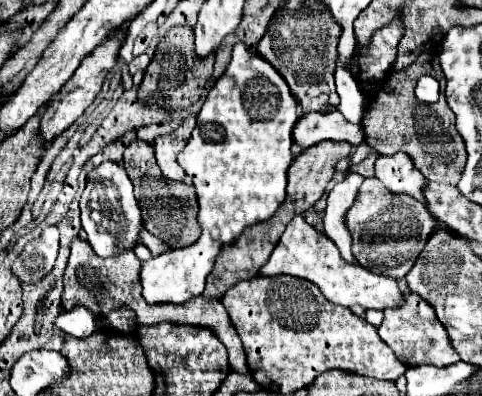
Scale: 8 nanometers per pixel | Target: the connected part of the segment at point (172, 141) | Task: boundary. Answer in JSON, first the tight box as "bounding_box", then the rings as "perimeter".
{"bounding_box":[154,116,196,182],"perimeter":[[[186,116],[174,132],[170,132],[166,136],[156,136],[156,140],[154,140],[156,162],[162,170],[162,174],[170,180],[180,180],[182,182],[186,178],[184,170],[176,162],[176,154],[186,146],[194,126],[196,126],[196,116]]]}

